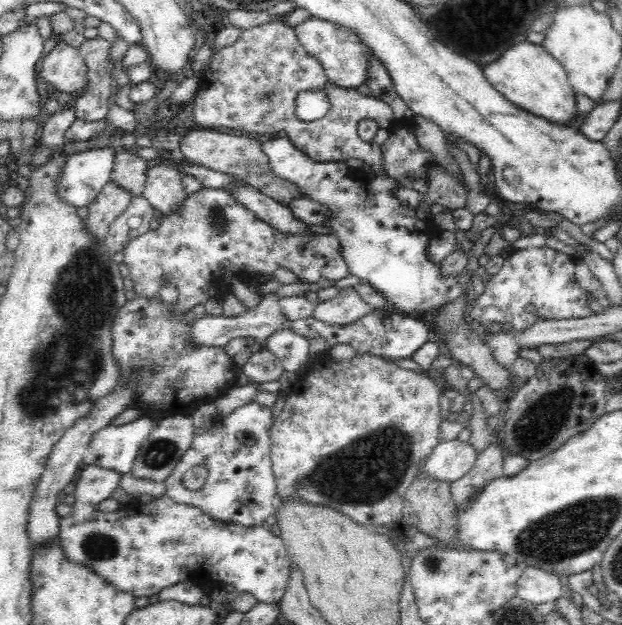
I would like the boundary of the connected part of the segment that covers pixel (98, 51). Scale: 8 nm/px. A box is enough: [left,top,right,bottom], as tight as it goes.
[72,39,112,123]

